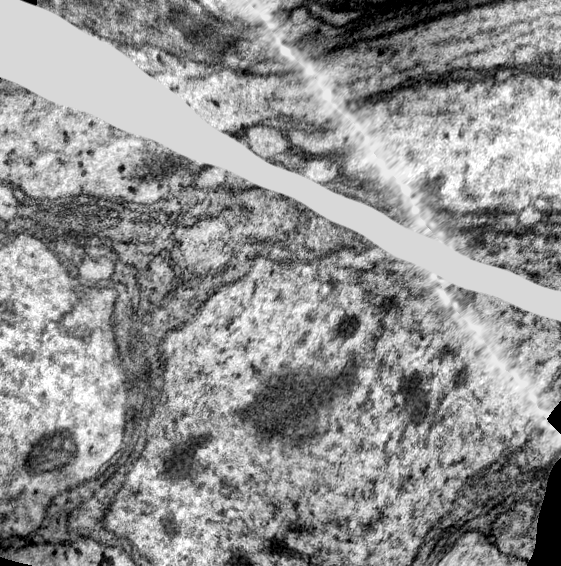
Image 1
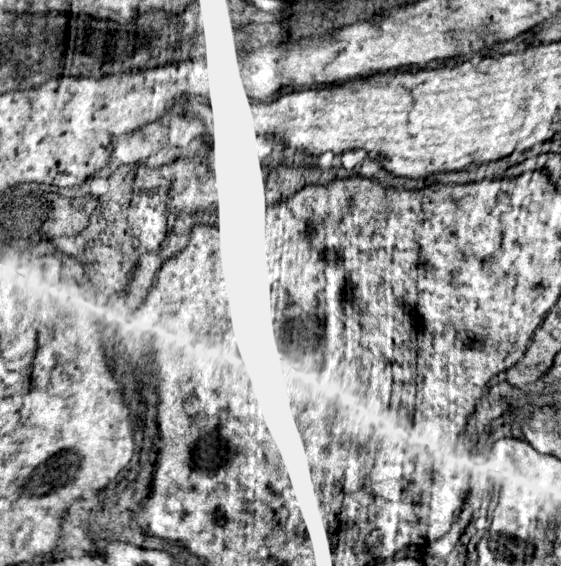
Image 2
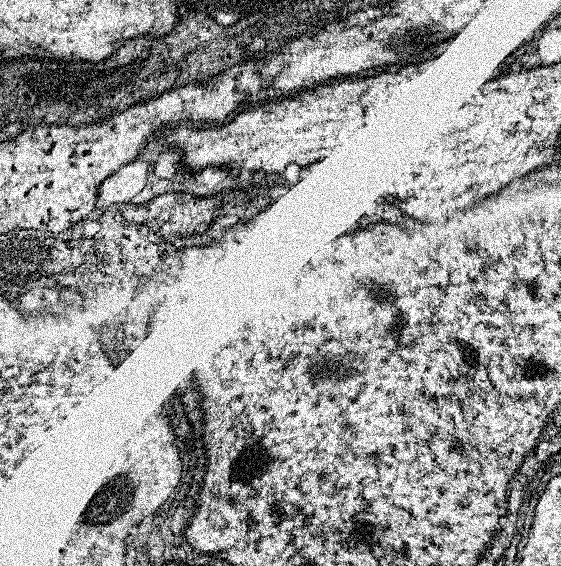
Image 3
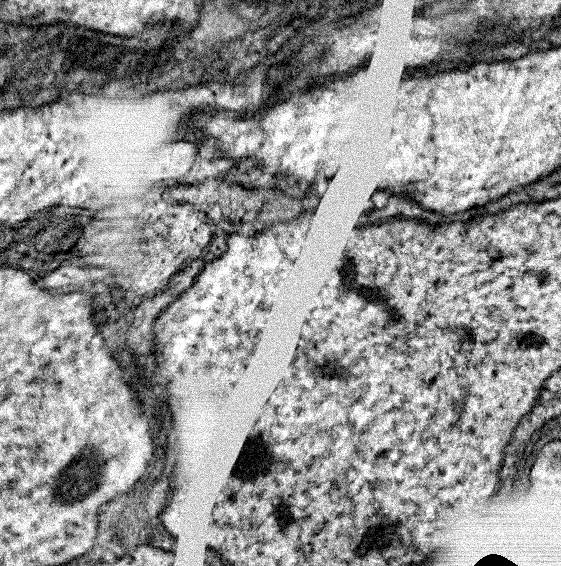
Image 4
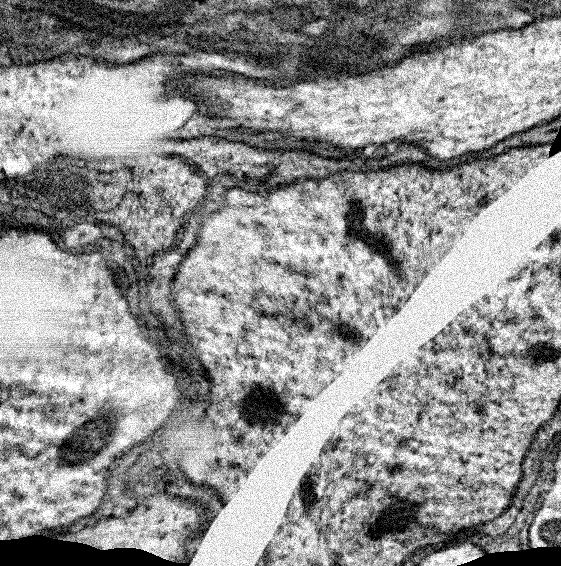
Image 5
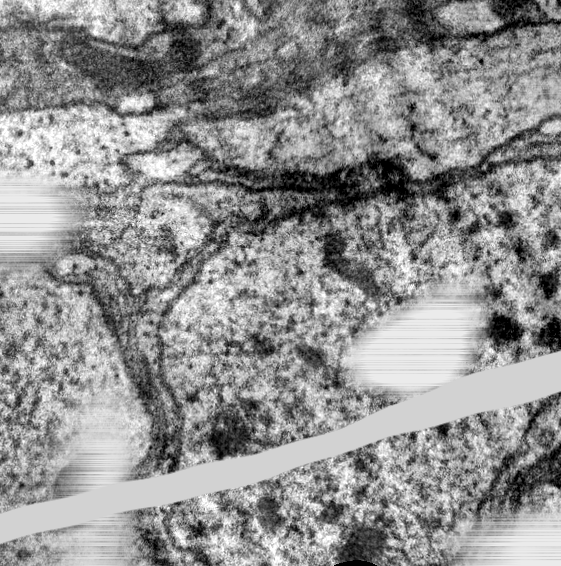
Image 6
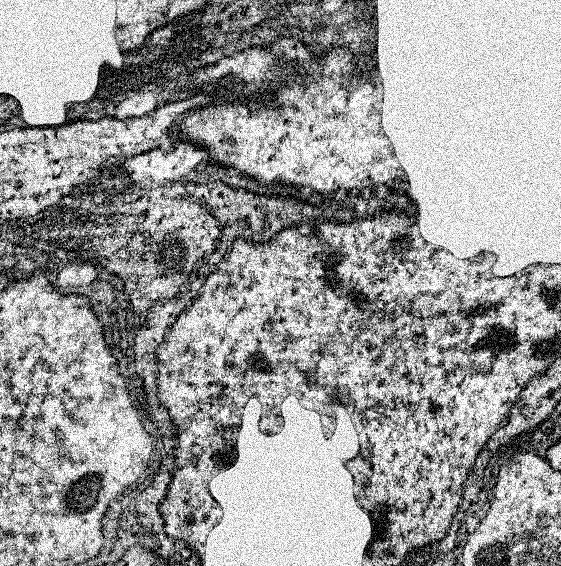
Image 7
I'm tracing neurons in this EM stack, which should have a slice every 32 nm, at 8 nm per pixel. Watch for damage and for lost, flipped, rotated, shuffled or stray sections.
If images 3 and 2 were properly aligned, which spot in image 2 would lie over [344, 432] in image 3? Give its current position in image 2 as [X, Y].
[330, 414]

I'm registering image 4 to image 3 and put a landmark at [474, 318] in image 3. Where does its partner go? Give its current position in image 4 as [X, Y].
[475, 302]

